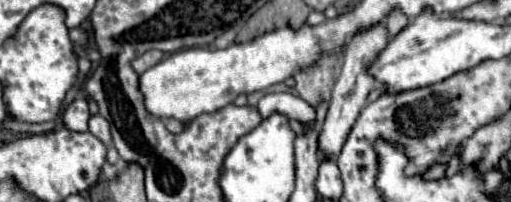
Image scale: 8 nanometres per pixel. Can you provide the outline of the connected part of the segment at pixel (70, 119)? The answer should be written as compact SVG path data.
M76 96L74 102L62 114L64 126L68 130L74 130L74 132L86 132L88 130L88 118L90 118L90 112L88 112L88 104L86 104L84 96Z

